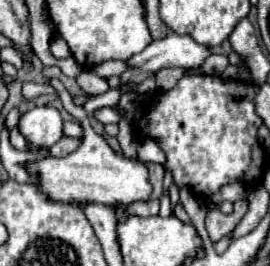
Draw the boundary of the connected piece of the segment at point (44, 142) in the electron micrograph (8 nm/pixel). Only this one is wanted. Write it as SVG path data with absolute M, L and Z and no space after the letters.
M44 105L24 113L18 121L20 133L36 147L52 147L64 137L64 121L58 109Z

